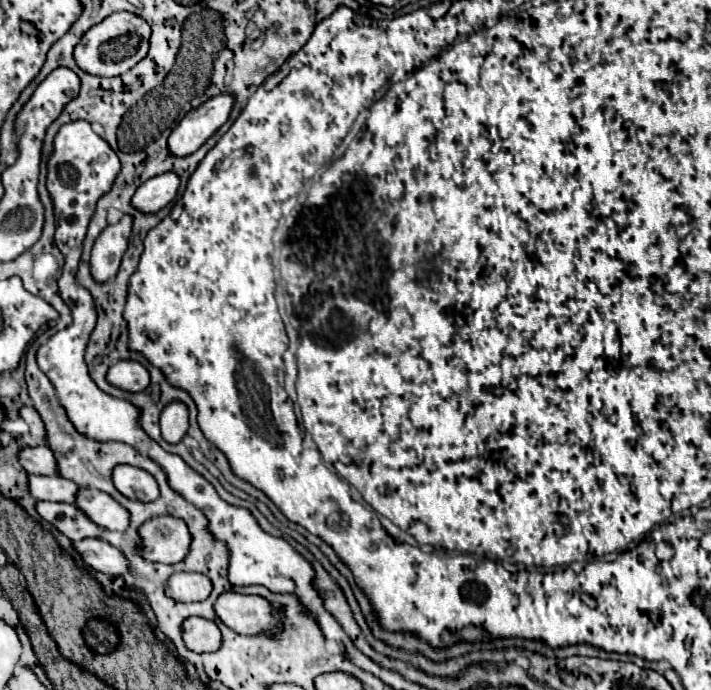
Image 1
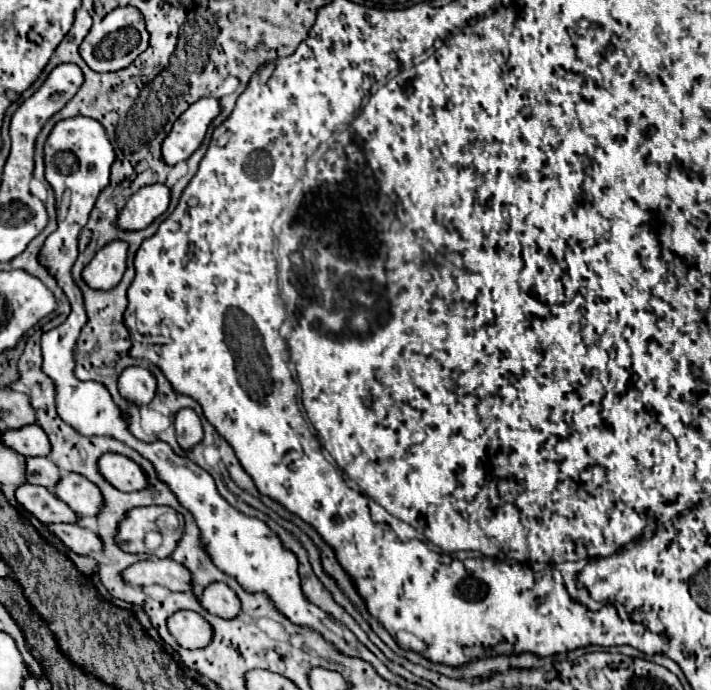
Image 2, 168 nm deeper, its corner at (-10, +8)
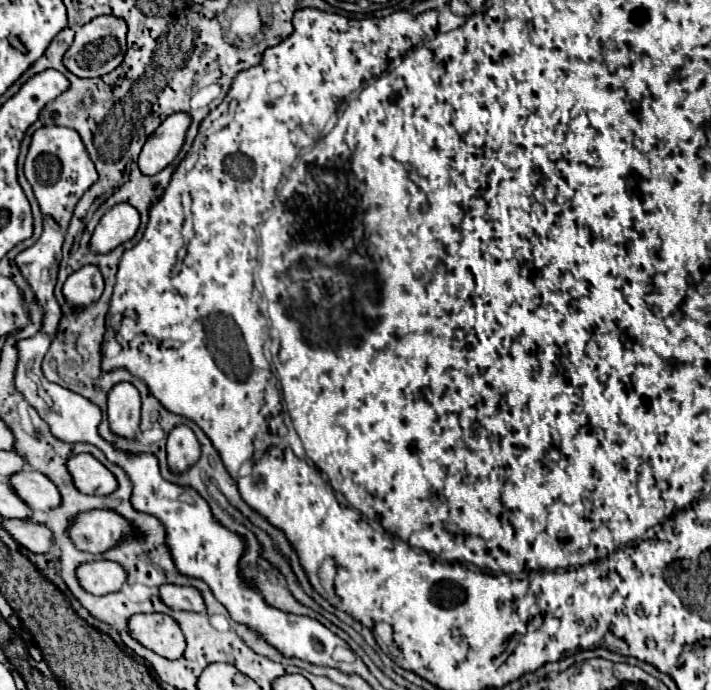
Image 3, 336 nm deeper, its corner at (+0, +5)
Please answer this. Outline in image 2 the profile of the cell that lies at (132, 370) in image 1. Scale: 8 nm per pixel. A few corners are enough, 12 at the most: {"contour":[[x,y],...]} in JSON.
{"contour":[[128,367],[118,377],[124,399],[142,407],[156,381],[148,369]]}

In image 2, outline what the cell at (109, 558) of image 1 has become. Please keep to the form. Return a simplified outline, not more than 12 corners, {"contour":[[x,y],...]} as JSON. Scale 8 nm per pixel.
{"contour":[[76,523],[44,525],[70,551],[100,551],[98,535]]}

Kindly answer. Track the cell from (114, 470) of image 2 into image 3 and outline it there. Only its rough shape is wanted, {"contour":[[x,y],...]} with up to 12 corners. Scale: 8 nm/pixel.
{"contour":[[92,454],[68,460],[84,494],[112,494],[116,476]]}

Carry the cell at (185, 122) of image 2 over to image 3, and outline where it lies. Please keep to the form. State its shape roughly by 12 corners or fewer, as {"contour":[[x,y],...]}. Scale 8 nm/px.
{"contour":[[176,112],[146,140],[138,166],[154,176],[178,156],[190,114]]}

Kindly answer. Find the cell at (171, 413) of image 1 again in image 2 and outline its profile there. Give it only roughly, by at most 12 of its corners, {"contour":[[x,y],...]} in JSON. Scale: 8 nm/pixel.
{"contour":[[192,409],[176,413],[178,443],[184,451],[204,437],[200,417]]}

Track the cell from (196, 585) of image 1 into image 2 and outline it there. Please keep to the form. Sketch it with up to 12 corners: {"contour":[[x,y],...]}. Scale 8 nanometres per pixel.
{"contour":[[150,557],[122,571],[128,585],[192,591],[176,561]]}

